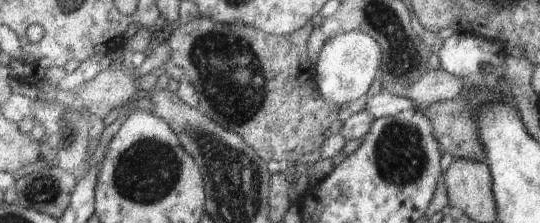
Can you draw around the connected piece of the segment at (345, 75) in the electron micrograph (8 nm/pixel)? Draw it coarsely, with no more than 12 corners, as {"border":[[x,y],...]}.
{"border":[[353,30],[328,39],[315,80],[341,106],[366,94],[383,58]]}

